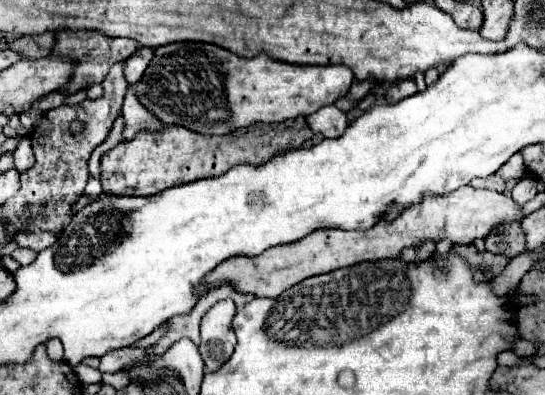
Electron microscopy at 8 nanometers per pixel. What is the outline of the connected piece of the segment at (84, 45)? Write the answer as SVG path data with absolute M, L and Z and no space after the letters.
M61 30L57 32L57 42L53 48L53 54L67 54L69 58L75 58L75 72L71 80L65 86L67 94L75 94L77 90L91 86L91 84L101 84L103 78L109 72L109 66L113 66L119 60L129 58L135 50L139 48L139 42L129 40L129 38L109 38L99 30Z

